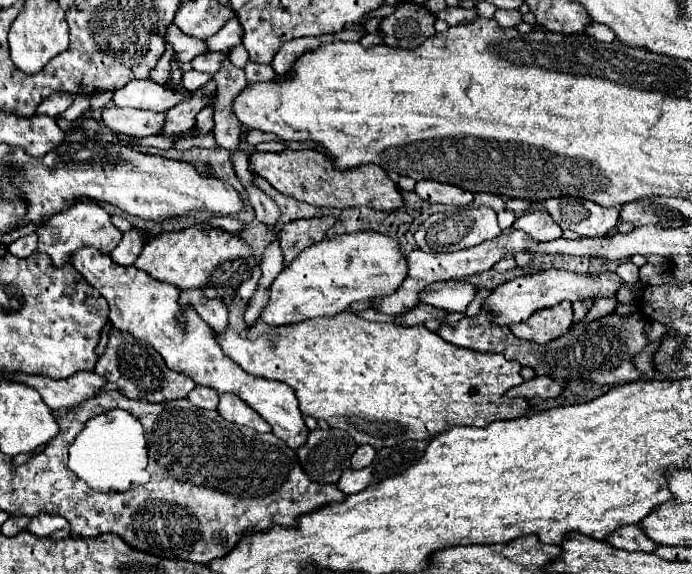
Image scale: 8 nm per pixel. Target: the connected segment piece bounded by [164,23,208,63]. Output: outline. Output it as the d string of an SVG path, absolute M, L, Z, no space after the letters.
M174 23L168 27L164 39L174 47L174 53L176 53L176 57L182 63L188 63L194 57L198 57L198 55L202 55L202 53L208 51L208 45L204 41L200 41L196 37L190 37L190 35L184 35Z

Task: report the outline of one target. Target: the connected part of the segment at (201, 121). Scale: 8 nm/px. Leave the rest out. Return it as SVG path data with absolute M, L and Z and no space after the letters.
M204 107L200 110L196 116L196 130L193 134L194 137L197 137L198 135L204 135L212 131L214 127L213 112L214 108L212 107Z

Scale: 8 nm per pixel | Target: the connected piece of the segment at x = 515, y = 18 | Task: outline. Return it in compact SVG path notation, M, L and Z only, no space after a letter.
M496 9L494 19L496 19L502 27L514 27L514 25L518 25L518 23L522 21L522 15L520 15L518 11L500 11L500 9Z

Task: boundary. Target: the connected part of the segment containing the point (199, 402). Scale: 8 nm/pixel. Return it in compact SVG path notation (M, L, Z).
M194 387L188 395L188 401L202 409L216 409L220 397L218 397L216 389L212 389L212 387Z

